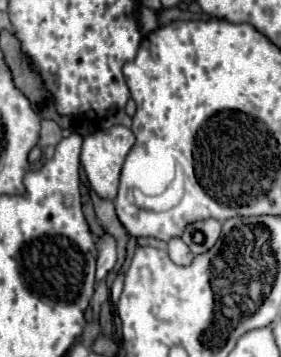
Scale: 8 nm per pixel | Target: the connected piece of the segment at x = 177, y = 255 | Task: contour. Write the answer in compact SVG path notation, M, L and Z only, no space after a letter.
M170 239L170 243L168 243L168 255L180 267L186 267L186 265L190 265L194 261L192 251L186 247L186 243L182 239Z

